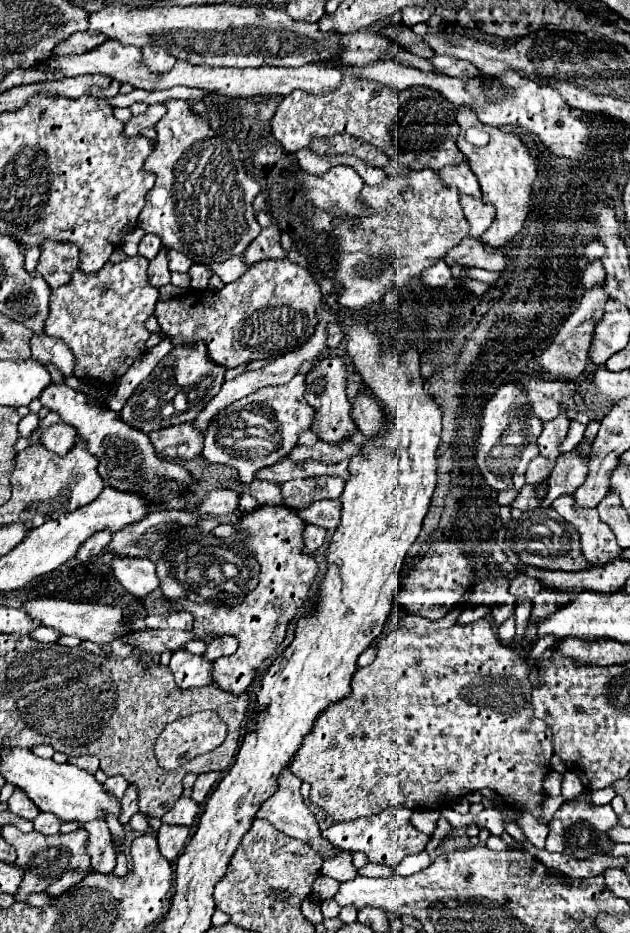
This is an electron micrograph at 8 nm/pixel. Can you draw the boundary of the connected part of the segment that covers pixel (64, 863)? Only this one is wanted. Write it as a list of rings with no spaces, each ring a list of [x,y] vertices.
[[[14,826],[2,828],[4,840],[14,846],[18,858],[16,864],[24,868],[24,880],[16,892],[16,902],[26,900],[32,892],[44,892],[54,880],[60,880],[66,872],[88,872],[90,870],[90,858],[86,856],[86,830],[78,828],[70,834],[58,834],[58,836],[44,836],[40,832],[24,834]]]

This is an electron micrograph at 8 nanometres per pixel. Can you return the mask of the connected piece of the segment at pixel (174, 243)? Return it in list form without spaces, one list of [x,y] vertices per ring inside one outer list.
[[[166,100],[164,106],[168,112],[156,126],[156,152],[144,164],[144,168],[156,174],[156,184],[146,194],[146,204],[138,217],[138,226],[144,232],[156,234],[166,248],[186,254],[196,264],[208,266],[240,256],[262,230],[252,212],[252,200],[260,192],[258,182],[246,174],[236,142],[218,138],[218,134],[204,120],[190,112],[184,100]]]

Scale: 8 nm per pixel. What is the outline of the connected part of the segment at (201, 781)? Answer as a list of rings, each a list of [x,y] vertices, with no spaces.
[[[220,772],[200,774],[200,776],[196,778],[194,788],[192,788],[192,800],[194,800],[194,802],[198,802],[198,804],[202,804],[202,802],[206,800],[206,796],[210,794],[212,786],[218,782],[218,778],[220,778]]]

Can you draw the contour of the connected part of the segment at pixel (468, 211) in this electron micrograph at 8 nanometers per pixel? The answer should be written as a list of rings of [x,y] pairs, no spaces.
[[[462,196],[460,204],[462,204],[464,216],[466,216],[468,224],[470,224],[470,236],[480,238],[484,234],[484,230],[494,220],[494,208],[490,204],[484,204],[482,200],[472,198],[472,196]]]

